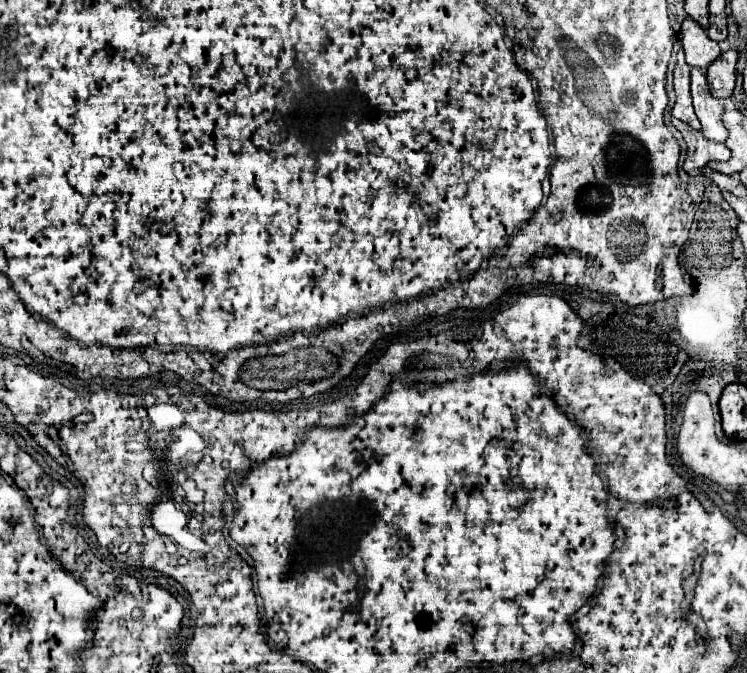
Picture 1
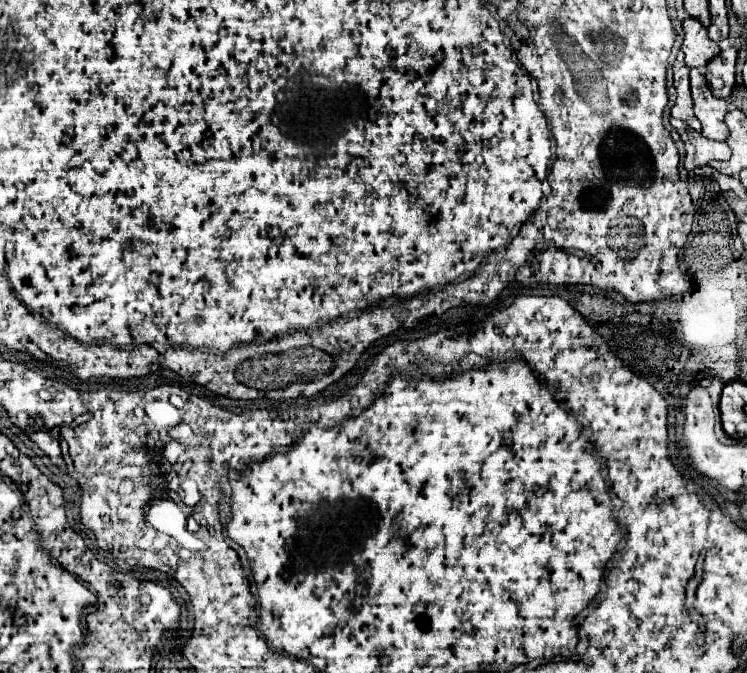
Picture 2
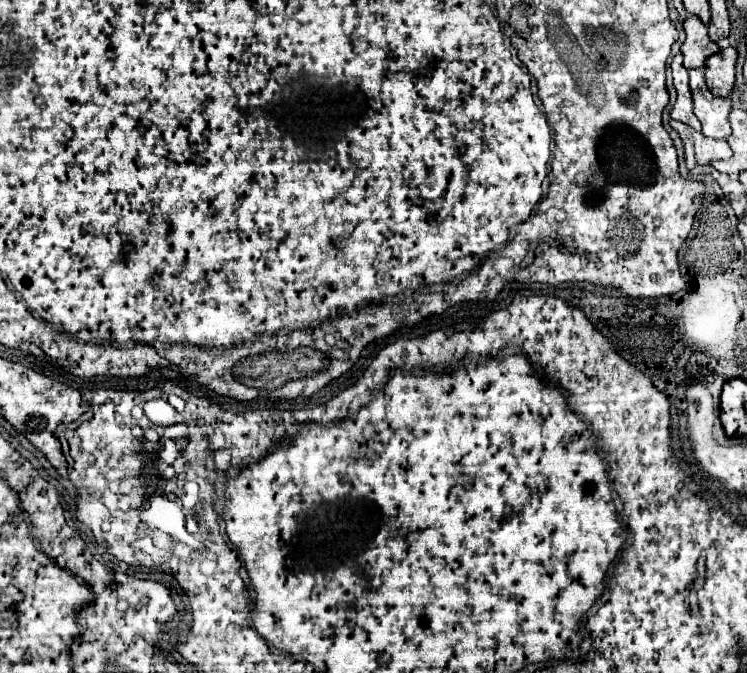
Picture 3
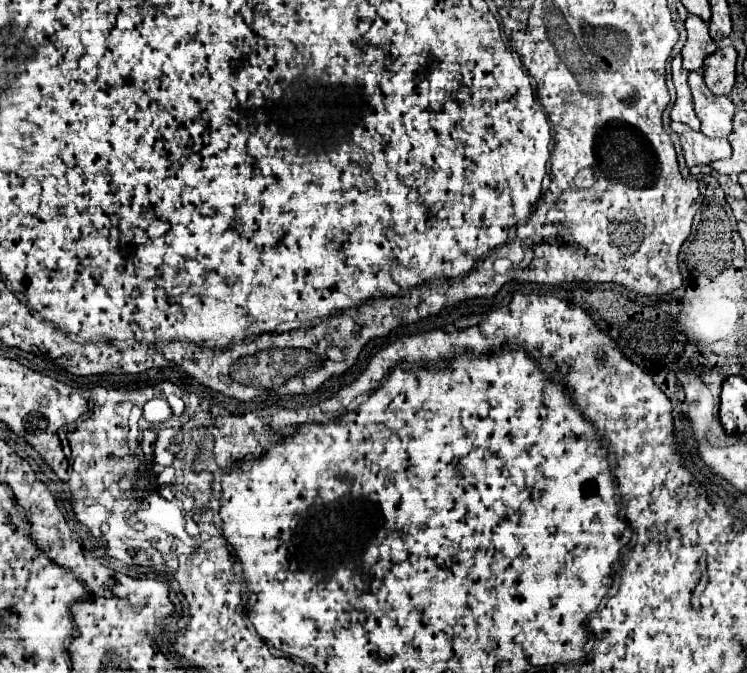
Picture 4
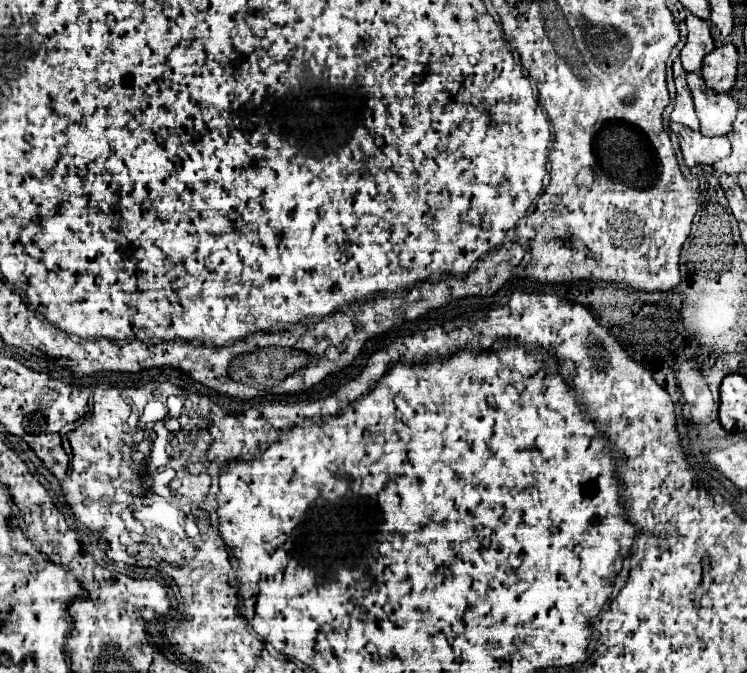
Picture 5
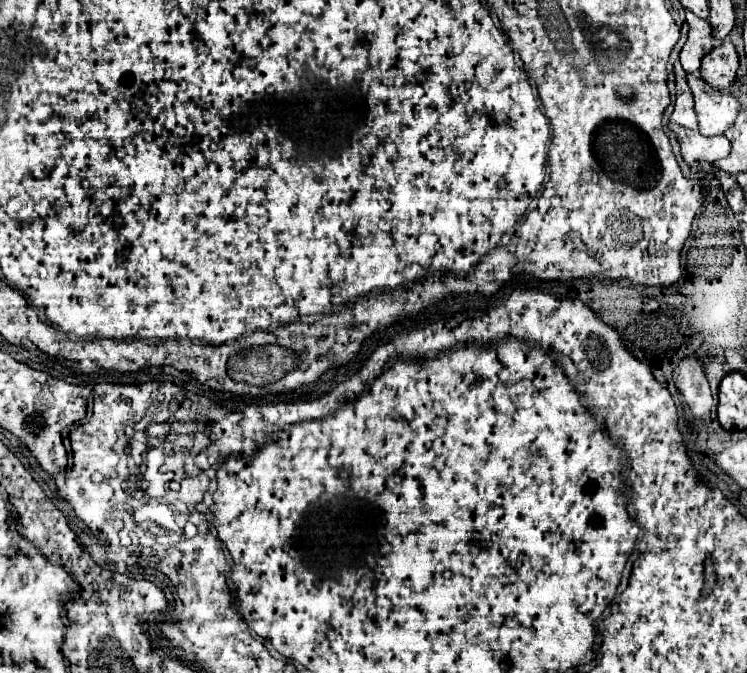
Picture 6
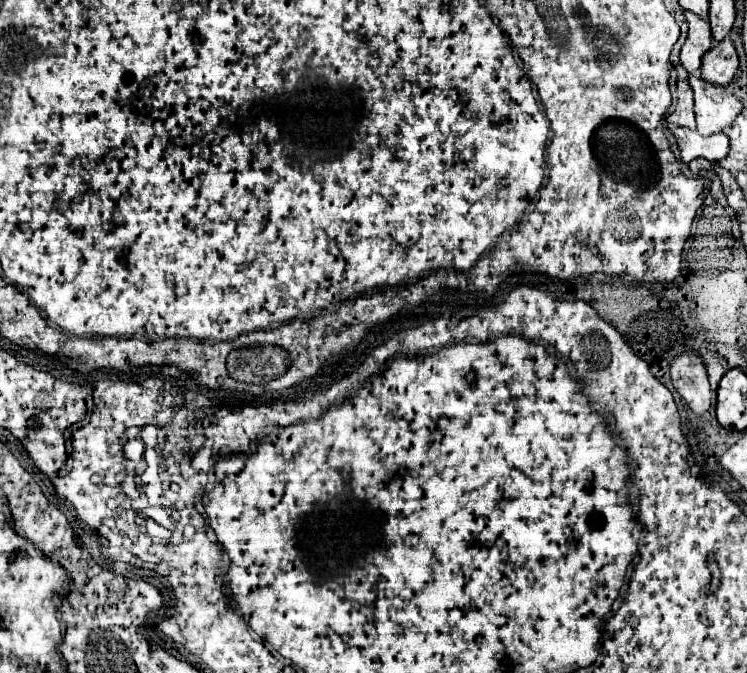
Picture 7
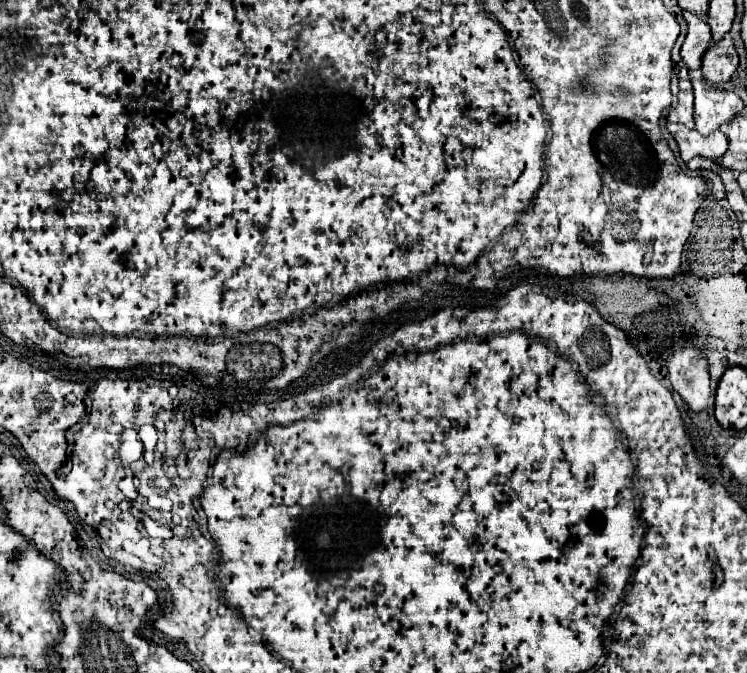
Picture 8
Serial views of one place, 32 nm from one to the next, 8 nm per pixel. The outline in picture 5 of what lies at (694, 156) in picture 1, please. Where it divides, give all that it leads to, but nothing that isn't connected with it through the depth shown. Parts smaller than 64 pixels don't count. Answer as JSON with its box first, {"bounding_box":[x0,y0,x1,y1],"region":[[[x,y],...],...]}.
{"bounding_box":[670,122,730,166],"region":[[[670,122],[670,130],[676,132],[680,140],[680,148],[684,154],[686,166],[696,166],[696,164],[714,164],[726,156],[730,156],[730,144],[726,136],[716,136],[708,138],[702,132],[694,132],[692,128],[684,124]]]}

